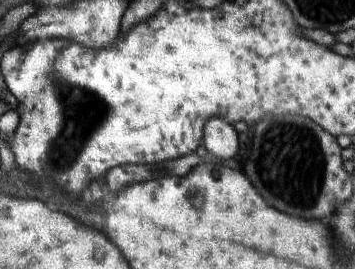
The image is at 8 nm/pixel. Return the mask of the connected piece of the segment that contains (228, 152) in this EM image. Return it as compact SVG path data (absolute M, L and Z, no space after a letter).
M219 118L209 121L205 127L204 135L207 153L216 159L220 159L220 161L234 158L242 145L234 127Z

